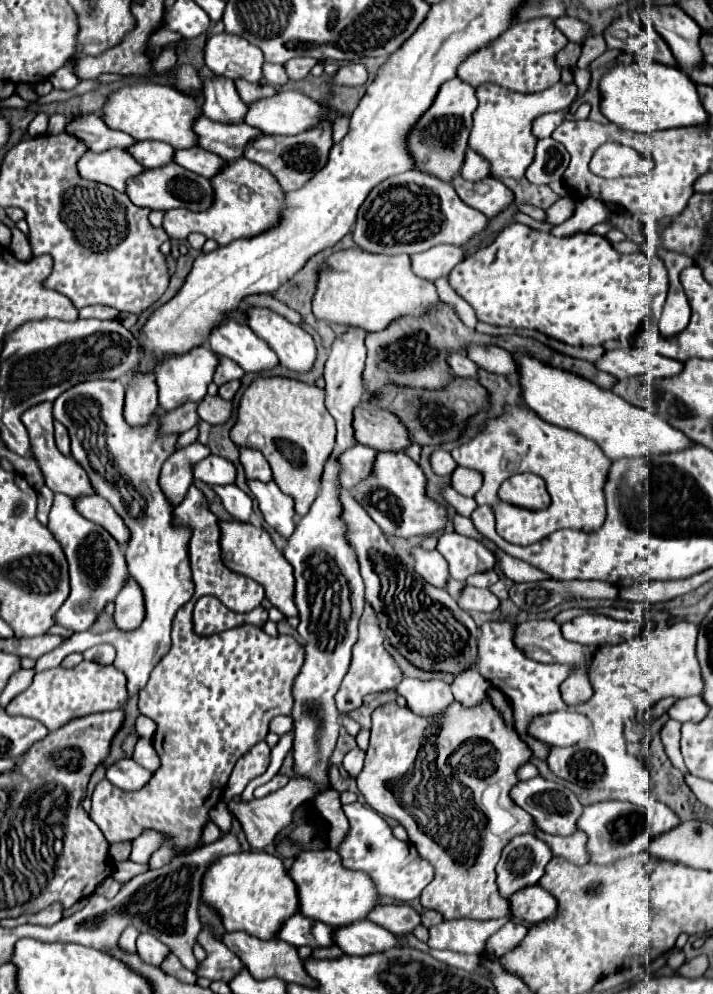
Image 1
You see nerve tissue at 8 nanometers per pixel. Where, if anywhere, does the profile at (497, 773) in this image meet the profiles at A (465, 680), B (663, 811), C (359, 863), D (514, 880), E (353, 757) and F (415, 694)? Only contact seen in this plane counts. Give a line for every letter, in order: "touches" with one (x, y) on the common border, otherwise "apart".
A: touches (470, 704)
B: touches (586, 842)
C: touches (426, 861)
D: touches (506, 846)
E: touches (362, 766)
F: touches (427, 715)

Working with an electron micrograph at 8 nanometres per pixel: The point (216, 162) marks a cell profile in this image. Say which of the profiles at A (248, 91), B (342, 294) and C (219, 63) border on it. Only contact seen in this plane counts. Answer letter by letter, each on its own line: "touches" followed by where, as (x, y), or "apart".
A: apart
B: apart
C: apart

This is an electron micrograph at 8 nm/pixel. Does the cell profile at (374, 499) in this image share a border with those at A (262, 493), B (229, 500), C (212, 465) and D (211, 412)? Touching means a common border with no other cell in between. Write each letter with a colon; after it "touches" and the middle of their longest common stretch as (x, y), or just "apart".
A: apart
B: apart
C: apart
D: apart

